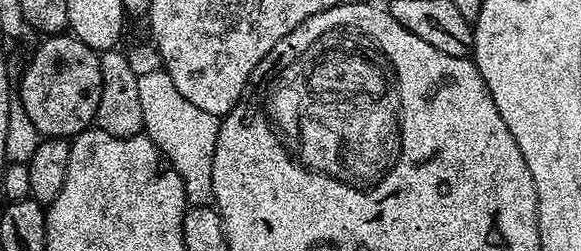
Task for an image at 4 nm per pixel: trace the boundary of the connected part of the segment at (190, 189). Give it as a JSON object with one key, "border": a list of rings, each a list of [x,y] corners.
{"border":[[[165,69],[138,76],[140,110],[143,113],[143,131],[156,144],[163,157],[185,184],[187,203],[193,206],[209,206],[213,203],[212,156],[215,154],[221,118],[202,111],[196,104],[185,100],[172,83]]]}

